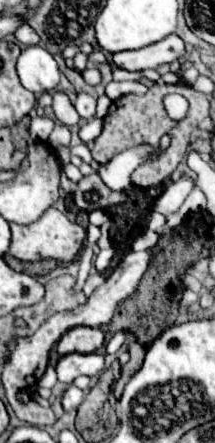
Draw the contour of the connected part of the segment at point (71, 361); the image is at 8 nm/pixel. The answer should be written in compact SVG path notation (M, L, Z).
M66 354L56 364L56 374L60 382L72 384L78 376L96 376L104 368L104 356L94 354Z

